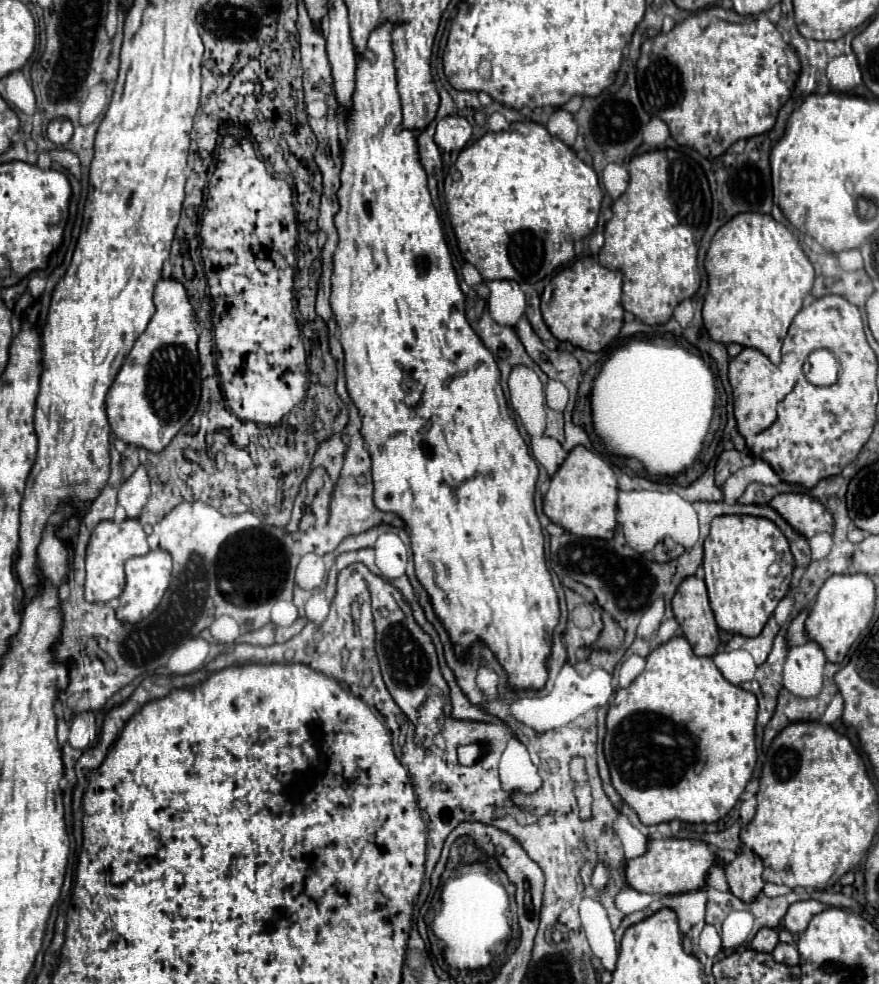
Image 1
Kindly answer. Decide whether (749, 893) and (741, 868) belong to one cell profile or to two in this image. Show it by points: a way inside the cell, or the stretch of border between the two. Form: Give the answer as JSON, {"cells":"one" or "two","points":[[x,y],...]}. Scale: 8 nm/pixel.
{"cells":"one","points":[[747,879]]}

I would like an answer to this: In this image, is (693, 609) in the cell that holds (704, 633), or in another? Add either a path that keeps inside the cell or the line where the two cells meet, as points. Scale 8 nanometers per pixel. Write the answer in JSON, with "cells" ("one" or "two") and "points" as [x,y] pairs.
{"cells":"one","points":[[702,621]]}

